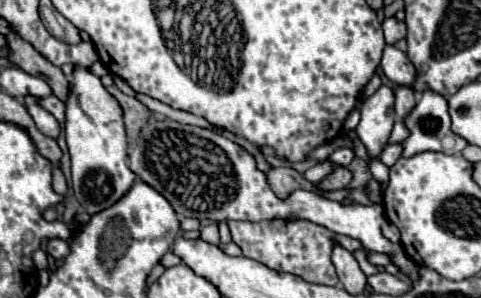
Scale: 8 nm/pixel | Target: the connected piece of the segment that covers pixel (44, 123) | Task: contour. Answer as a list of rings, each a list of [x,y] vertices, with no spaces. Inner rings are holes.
[[[32,95],[26,97],[26,109],[28,109],[28,113],[32,115],[36,127],[38,127],[44,135],[48,135],[48,137],[52,137],[52,139],[58,137],[58,133],[60,133],[58,121],[54,119],[54,115],[50,115],[48,111],[44,111],[44,109],[36,103],[36,97],[32,97]]]

